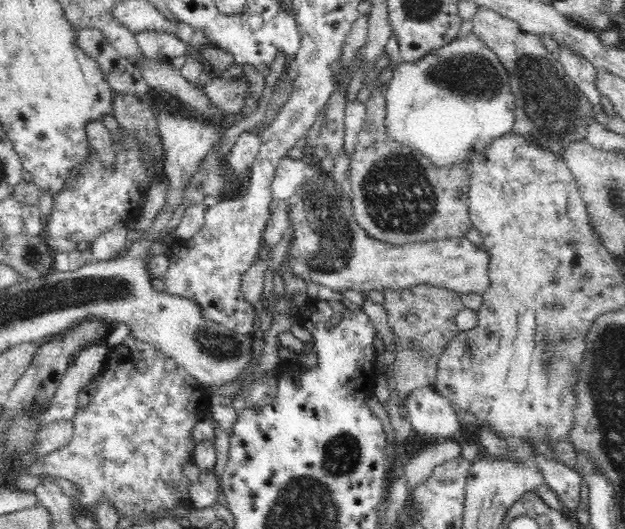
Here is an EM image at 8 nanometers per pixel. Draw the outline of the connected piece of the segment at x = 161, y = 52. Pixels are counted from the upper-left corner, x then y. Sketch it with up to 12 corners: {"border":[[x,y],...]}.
{"border":[[168,32],[134,35],[144,56],[170,62],[186,43]]}

